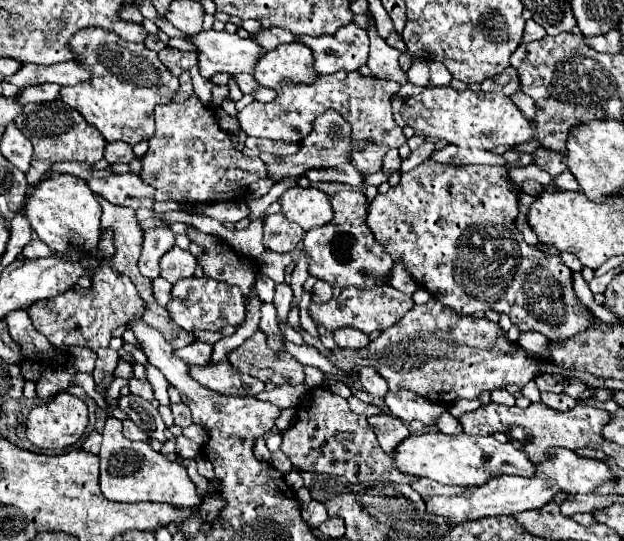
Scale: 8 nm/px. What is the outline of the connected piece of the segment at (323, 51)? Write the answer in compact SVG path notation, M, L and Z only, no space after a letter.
M348 24L332 36L316 36L316 38L302 36L302 38L296 38L296 42L302 42L302 44L312 48L314 66L320 74L334 74L334 72L340 72L340 70L354 72L368 62L368 32L358 28L356 24Z

